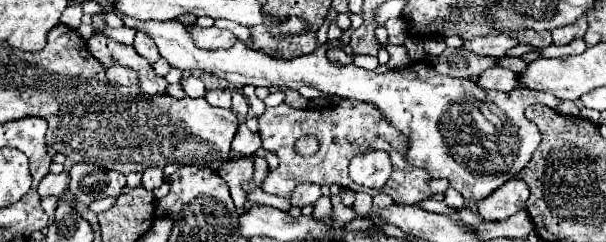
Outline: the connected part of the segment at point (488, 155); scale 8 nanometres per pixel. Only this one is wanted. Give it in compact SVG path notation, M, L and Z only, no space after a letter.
M120 16L124 26L148 34L154 44L160 50L160 56L178 70L190 70L190 72L210 72L212 76L230 82L236 88L242 88L246 84L252 86L268 86L268 88L300 88L300 86L312 86L328 96L340 96L340 98L350 98L350 100L366 100L372 102L380 108L380 112L410 140L410 148L406 152L406 160L412 166L428 170L432 178L446 178L450 186L458 192L464 194L470 202L478 202L486 196L490 196L494 190L498 190L502 184L506 184L510 178L514 178L532 158L534 150L540 144L540 132L536 124L526 120L524 110L530 104L546 104L546 106L558 106L560 100L554 98L552 94L538 92L538 90L526 90L526 88L516 88L512 92L496 92L496 90L482 90L474 82L466 78L450 78L438 74L430 62L412 62L404 70L390 70L384 74L376 74L364 68L358 68L354 64L350 66L334 66L326 52L328 52L328 42L324 42L316 52L298 56L292 60L276 60L272 56L254 52L244 46L242 40L236 40L236 44L228 50L214 50L206 52L200 50L192 40L186 30L186 26L178 20L166 20L166 22L154 22L154 20L134 20Z

